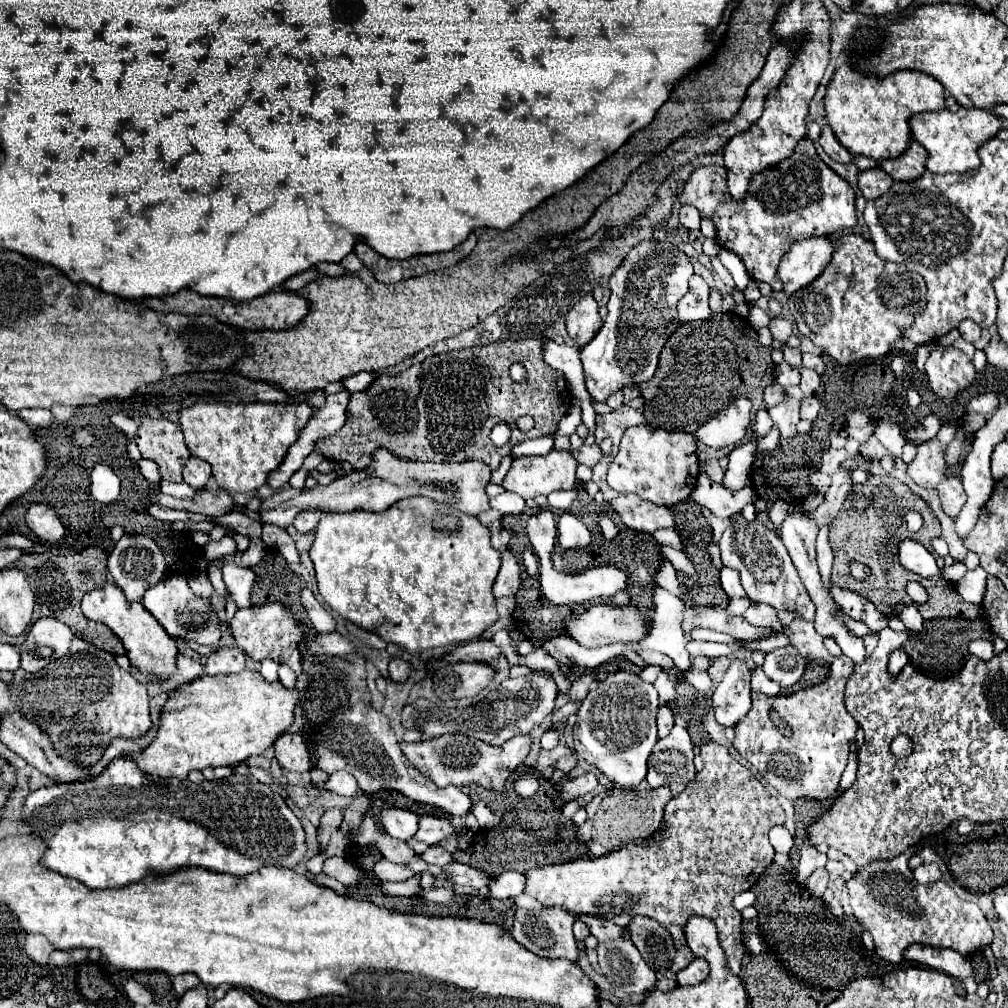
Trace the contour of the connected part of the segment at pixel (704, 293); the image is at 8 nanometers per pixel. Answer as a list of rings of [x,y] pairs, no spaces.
[[[702,276],[690,278],[690,288],[678,302],[678,320],[680,322],[692,322],[692,320],[706,320],[710,316],[708,308],[708,284]]]

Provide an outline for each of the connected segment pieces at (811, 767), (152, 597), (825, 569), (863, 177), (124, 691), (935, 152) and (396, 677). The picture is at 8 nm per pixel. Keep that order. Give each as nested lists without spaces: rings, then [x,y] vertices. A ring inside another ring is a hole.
[[[842,654],[842,656],[834,658],[834,662],[830,664],[830,678],[822,684],[812,684],[812,686],[802,688],[794,694],[774,696],[774,698],[760,694],[760,692],[752,692],[750,712],[734,726],[734,730],[736,730],[734,748],[784,798],[796,800],[796,798],[806,796],[806,798],[814,798],[814,800],[828,800],[838,790],[840,776],[848,764],[850,742],[854,740],[854,736],[858,732],[858,722],[848,714],[848,710],[844,706],[844,686],[848,682],[848,678],[852,676],[852,670],[854,670],[854,662]],[[772,712],[776,712],[790,726],[790,736],[784,736],[782,730],[778,726],[774,726]]]
[[[174,576],[170,580],[162,580],[154,588],[146,590],[142,604],[172,638],[184,638],[184,640],[192,640],[198,644],[216,644],[220,640],[220,630],[218,630],[218,622],[216,622],[212,604],[194,596],[192,590],[188,588],[188,580],[184,576]]]
[[[831,525],[820,528],[816,540],[817,565],[820,576],[822,576],[822,582],[824,582],[824,586],[828,586],[828,591],[830,591],[831,587],[831,571],[834,559],[833,552],[829,544],[830,528]]]
[[[870,168],[858,172],[858,188],[866,200],[874,200],[884,192],[888,192],[892,182],[894,180],[882,168]]]
[[[80,638],[72,640],[72,648],[68,656],[58,658],[56,662],[50,662],[48,666],[44,666],[44,670],[36,674],[26,672],[24,668],[18,668],[14,672],[10,686],[14,684],[20,684],[22,712],[26,714],[26,718],[30,722],[36,722],[50,736],[56,754],[60,754],[62,758],[68,758],[70,762],[80,762],[80,766],[84,764],[96,766],[114,738],[140,738],[152,726],[146,686],[140,684],[130,672],[120,670],[112,654],[98,650]]]
[[[960,108],[958,112],[950,110],[922,112],[914,114],[908,124],[912,130],[912,140],[922,144],[928,152],[926,170],[932,174],[948,174],[948,172],[964,174],[968,170],[978,168],[980,166],[978,148],[990,138],[994,138],[994,134],[1000,130],[1000,118],[982,108]]]
[[[392,658],[388,670],[390,670],[390,678],[394,682],[404,682],[408,678],[408,674],[410,674],[410,666],[400,658]]]

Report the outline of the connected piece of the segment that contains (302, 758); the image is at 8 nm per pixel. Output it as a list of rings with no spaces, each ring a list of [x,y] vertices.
[[[294,732],[282,734],[276,740],[274,750],[276,750],[278,764],[284,770],[290,770],[290,772],[310,770],[310,752],[302,734],[294,734]]]

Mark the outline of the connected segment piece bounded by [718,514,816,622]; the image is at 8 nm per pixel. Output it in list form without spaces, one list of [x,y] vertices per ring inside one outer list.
[[[734,514],[718,546],[722,554],[722,564],[740,572],[742,586],[752,602],[762,602],[774,606],[776,610],[798,608],[802,620],[814,622],[816,607],[806,594],[800,576],[796,574],[796,566],[792,566],[788,550],[774,530],[768,530],[760,522],[748,522],[742,514]]]

